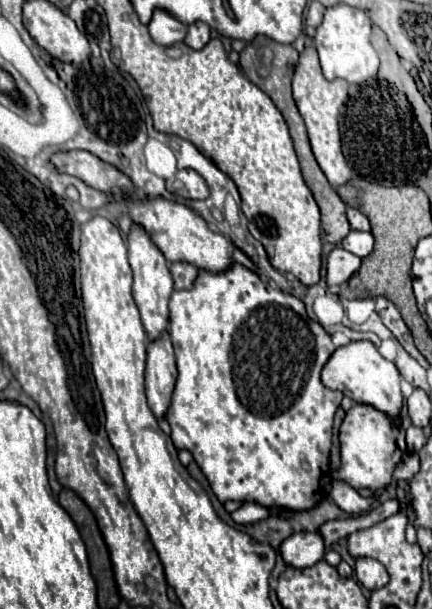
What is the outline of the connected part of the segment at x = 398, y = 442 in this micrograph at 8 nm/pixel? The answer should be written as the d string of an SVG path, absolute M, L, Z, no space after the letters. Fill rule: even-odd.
M356 403L344 417L340 425L340 455L342 465L338 471L334 471L336 479L348 481L354 489L366 487L370 491L376 491L380 487L386 487L392 481L392 473L396 465L402 459L404 453L404 431L398 423L398 419L390 419L390 415L378 411L376 407Z

